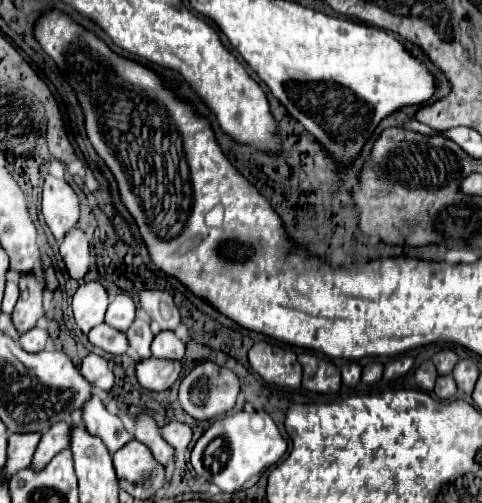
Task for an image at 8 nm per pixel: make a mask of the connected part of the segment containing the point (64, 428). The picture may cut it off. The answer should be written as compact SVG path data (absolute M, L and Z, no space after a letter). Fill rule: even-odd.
M60 422L60 424L54 424L48 432L42 434L40 438L40 444L34 452L34 458L32 458L32 464L30 468L34 472L40 472L46 468L46 464L64 448L68 448L68 440L70 440L70 424L66 422Z

